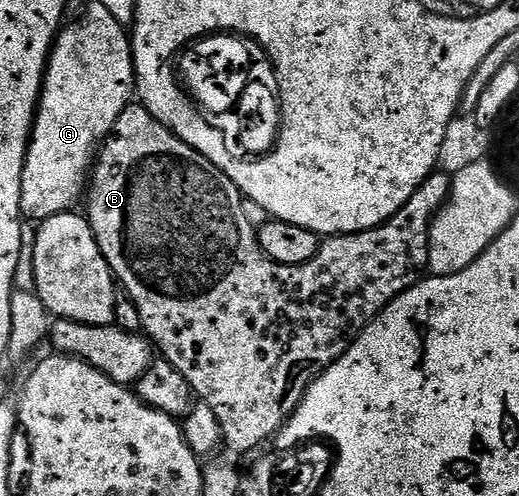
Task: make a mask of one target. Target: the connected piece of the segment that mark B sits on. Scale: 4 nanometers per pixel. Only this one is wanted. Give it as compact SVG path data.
M130 105L123 109L123 113L119 113L119 121L115 121L111 133L103 141L91 171L91 178L87 183L87 203L89 199L87 218L95 241L107 265L113 271L114 280L120 284L123 291L125 286L124 294L139 309L141 331L151 340L160 358L175 369L179 369L179 373L183 373L183 377L193 388L196 398L210 406L219 419L224 435L223 454L225 453L227 458L237 459L240 455L263 446L268 439L270 442L288 419L296 413L310 385L332 363L337 363L339 357L347 353L347 349L351 349L351 345L359 337L359 333L363 333L365 326L379 315L385 306L395 301L395 297L399 297L404 291L421 282L429 266L429 230L433 224L433 217L441 210L453 188L452 178L448 174L445 176L443 171L438 169L429 175L427 181L419 185L411 201L407 201L407 205L403 205L403 209L399 209L399 213L395 213L395 217L391 217L387 222L354 235L334 235L326 238L315 253L315 257L311 257L311 261L298 267L288 267L266 257L261 242L257 240L258 228L255 223L253 227L248 213L245 212L246 204L243 202L241 191L230 181L226 172L220 171L211 160L200 155L195 149L191 149L191 145L184 143L174 131L168 131L146 107Z

